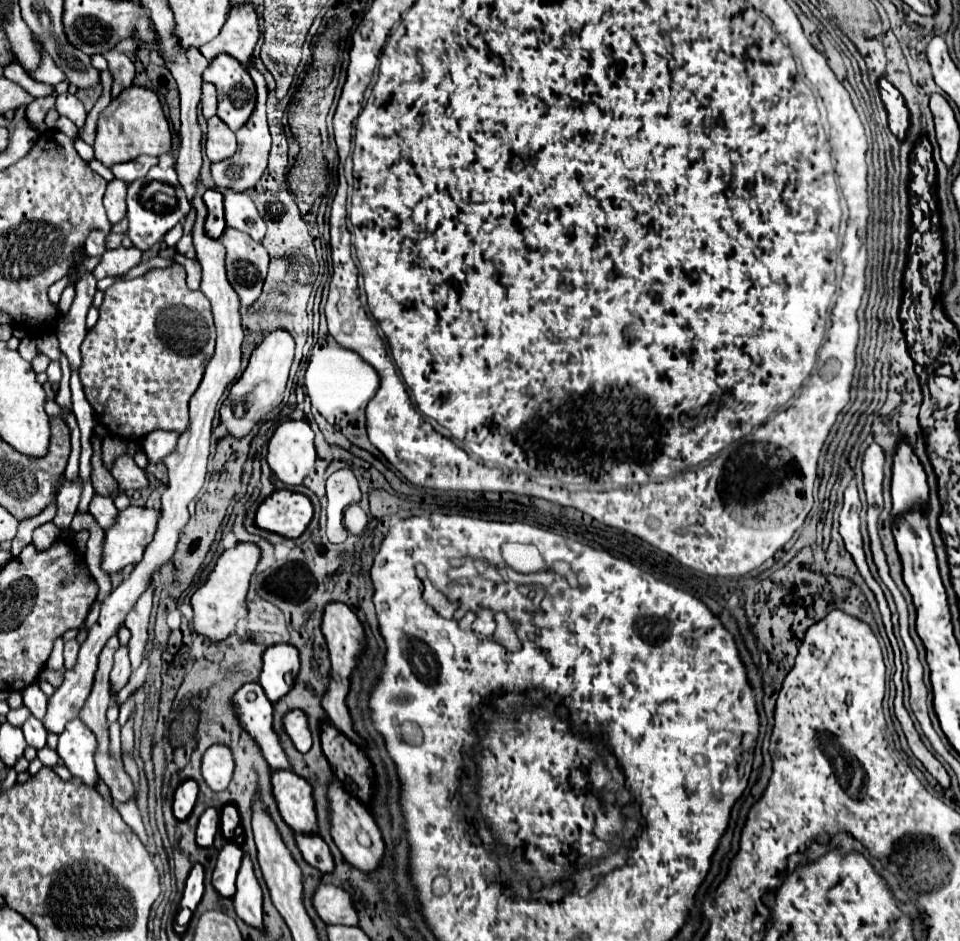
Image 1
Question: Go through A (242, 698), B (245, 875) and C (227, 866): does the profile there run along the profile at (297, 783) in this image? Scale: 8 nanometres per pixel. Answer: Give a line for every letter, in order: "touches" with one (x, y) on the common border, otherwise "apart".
A: touches (281, 770)
B: apart
C: apart

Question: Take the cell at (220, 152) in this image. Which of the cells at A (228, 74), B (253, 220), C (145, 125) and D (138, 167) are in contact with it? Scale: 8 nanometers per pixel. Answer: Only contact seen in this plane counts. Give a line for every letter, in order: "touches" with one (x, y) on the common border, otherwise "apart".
A: touches (225, 123)
B: apart
C: apart
D: apart

